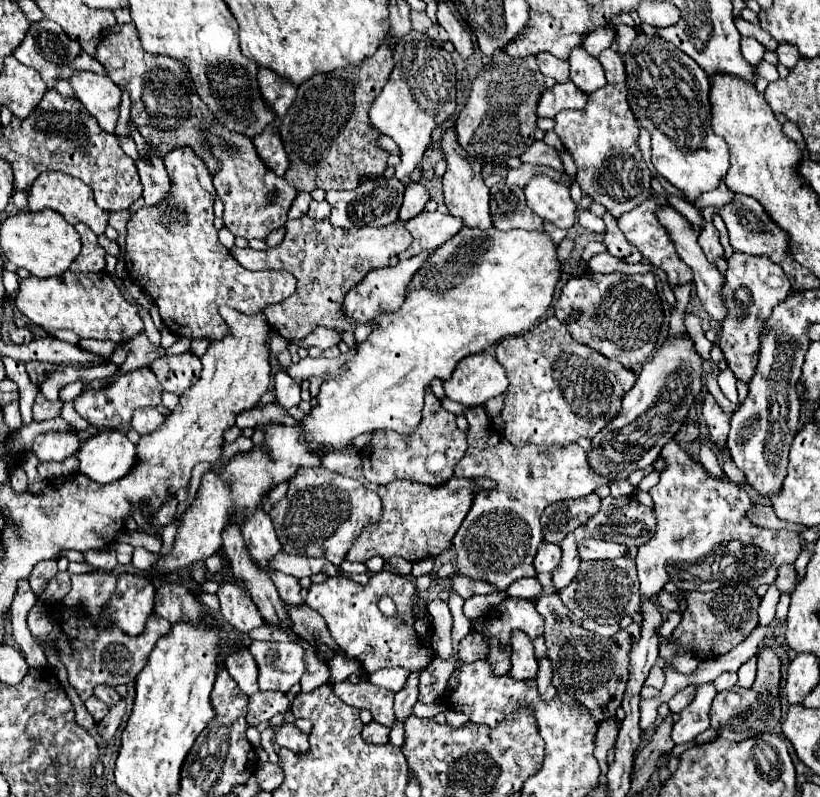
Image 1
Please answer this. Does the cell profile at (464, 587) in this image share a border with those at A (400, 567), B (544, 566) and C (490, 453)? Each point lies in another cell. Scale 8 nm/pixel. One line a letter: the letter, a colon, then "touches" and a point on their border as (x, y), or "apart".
A: apart
B: apart
C: touches (479, 580)

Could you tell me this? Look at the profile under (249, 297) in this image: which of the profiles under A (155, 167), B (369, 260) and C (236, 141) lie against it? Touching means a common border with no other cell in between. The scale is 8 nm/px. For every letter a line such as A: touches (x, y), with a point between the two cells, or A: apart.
A: touches (169, 192)
B: touches (268, 269)
C: touches (214, 186)

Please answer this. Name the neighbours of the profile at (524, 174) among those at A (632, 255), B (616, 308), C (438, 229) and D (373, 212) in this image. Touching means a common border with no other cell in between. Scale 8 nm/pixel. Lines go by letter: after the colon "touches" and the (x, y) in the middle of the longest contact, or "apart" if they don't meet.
A: apart
B: apart
C: apart
D: apart

